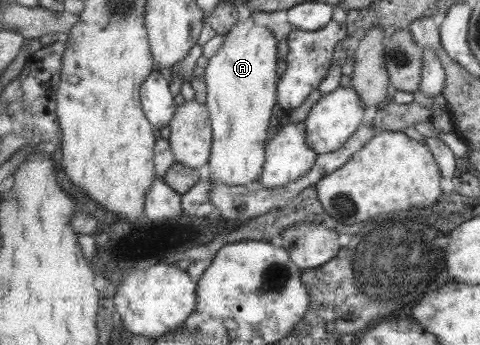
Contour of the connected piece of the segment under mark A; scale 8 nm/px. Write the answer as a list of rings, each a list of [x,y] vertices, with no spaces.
[[[250,17],[235,23],[224,38],[216,54],[207,59],[202,76],[206,86],[204,104],[213,132],[208,179],[211,183],[241,187],[258,180],[266,162],[265,138],[275,106],[277,42],[267,27],[256,25]]]

